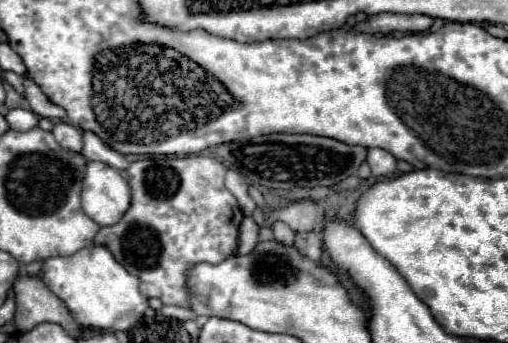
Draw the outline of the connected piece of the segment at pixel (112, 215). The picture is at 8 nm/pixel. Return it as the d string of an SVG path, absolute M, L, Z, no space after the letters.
M88 161L82 179L82 209L98 225L112 225L130 207L130 187L126 179L106 163Z

